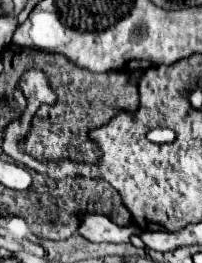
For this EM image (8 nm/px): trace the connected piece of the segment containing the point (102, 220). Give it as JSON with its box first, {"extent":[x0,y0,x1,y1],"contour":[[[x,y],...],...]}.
{"extent":[80,213,140,243],"contour":[[[90,213],[84,215],[80,223],[80,235],[94,243],[130,243],[130,237],[140,235],[140,229],[134,223],[130,223],[128,227],[120,227],[112,223],[106,215]]]}

